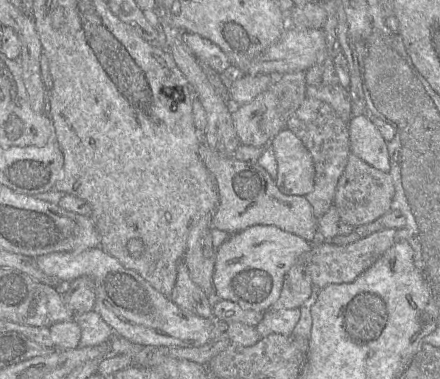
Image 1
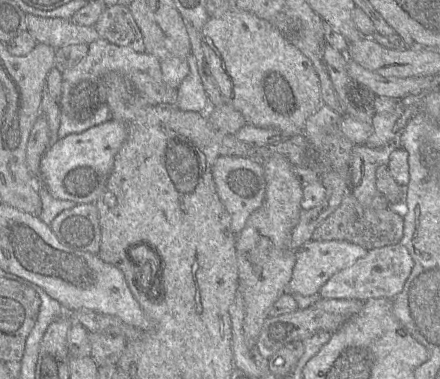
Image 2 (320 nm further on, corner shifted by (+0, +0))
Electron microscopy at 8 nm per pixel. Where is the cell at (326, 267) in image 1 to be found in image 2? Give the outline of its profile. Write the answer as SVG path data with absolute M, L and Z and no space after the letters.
M401 243L368 250L363 258L332 275L319 290L318 298L361 301L371 298L394 299L402 291L413 265L413 259Z

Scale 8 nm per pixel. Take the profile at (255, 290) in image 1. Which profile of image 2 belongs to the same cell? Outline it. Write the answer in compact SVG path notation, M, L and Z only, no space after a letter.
M311 239L296 250L296 262L286 292L318 297L319 290L332 275L363 258L367 252L367 249L347 241Z

